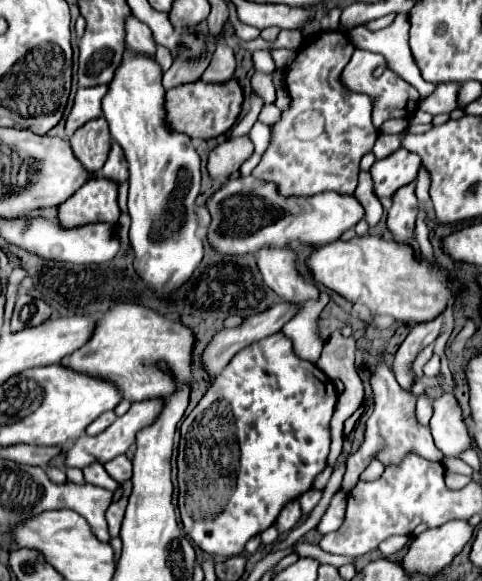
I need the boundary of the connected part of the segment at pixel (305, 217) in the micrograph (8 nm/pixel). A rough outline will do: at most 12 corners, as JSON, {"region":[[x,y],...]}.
{"region":[[229,179],[209,201],[215,251],[327,245],[355,227],[355,195],[279,199]]}

